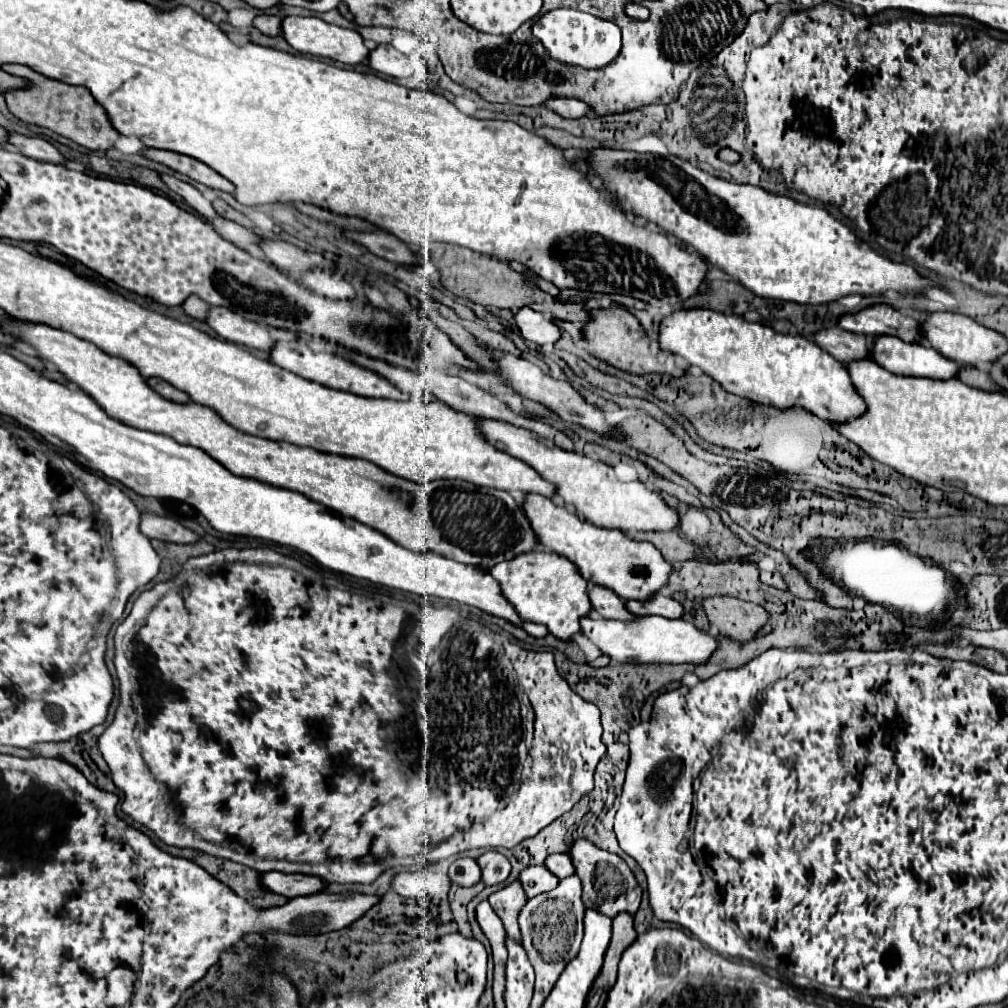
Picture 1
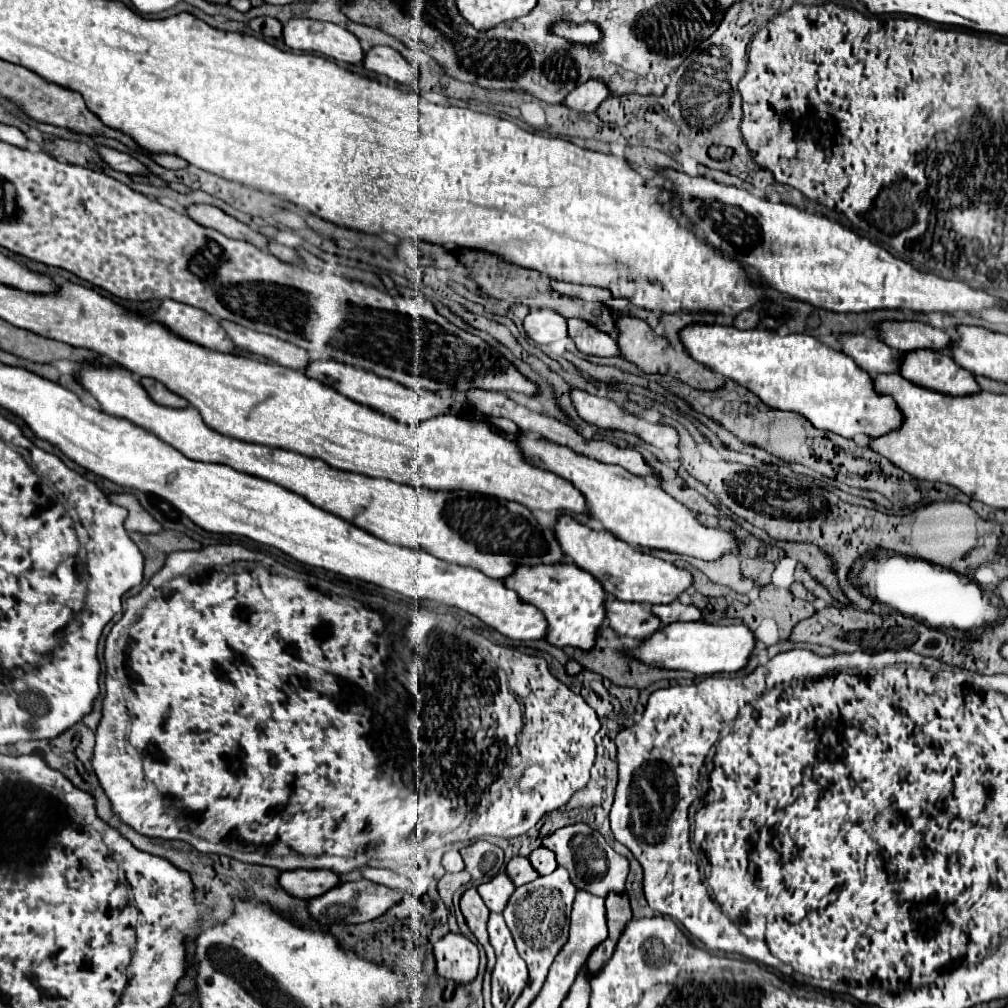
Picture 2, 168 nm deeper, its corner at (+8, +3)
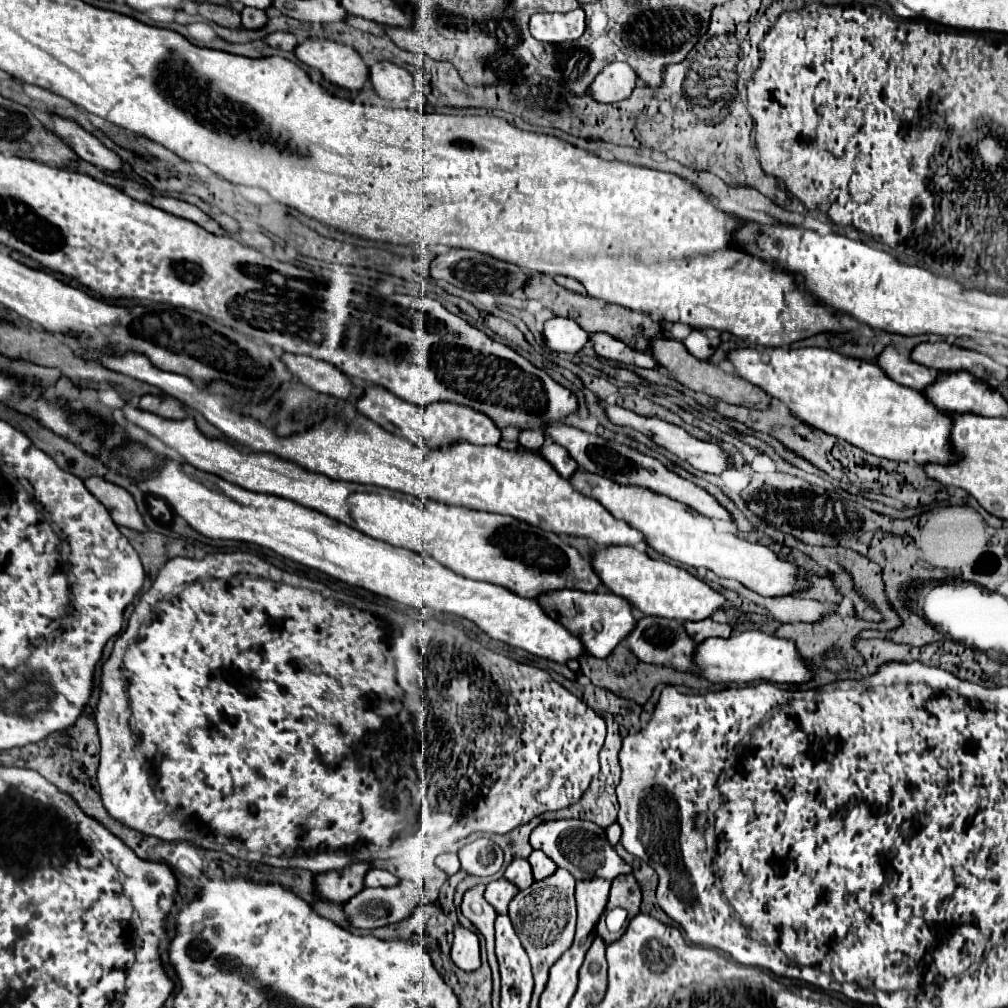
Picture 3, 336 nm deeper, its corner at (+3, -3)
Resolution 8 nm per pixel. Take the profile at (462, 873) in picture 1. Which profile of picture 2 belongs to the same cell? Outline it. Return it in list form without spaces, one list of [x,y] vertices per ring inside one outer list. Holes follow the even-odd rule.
[[[449,851],[443,855],[443,867],[447,873],[459,873],[465,869],[465,863],[463,863],[463,857],[459,851]]]

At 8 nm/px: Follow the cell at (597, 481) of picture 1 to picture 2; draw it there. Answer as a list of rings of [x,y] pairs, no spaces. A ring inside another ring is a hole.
[[[521,433],[515,443],[527,463],[551,471],[563,477],[565,481],[571,481],[573,487],[579,489],[585,501],[589,503],[589,515],[601,521],[603,529],[633,547],[667,549],[679,555],[691,555],[705,561],[719,559],[723,553],[737,549],[737,539],[733,535],[721,529],[703,527],[701,523],[697,523],[693,511],[689,511],[683,503],[675,501],[661,487],[647,483],[643,477],[637,477],[617,465],[605,465],[589,457],[581,457],[569,447],[551,443],[547,439],[535,439],[525,433]]]

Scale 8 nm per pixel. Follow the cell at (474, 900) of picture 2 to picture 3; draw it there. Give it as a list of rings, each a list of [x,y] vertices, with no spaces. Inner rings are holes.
[[[474,885],[464,893],[462,901],[462,915],[468,917],[474,927],[486,937],[486,947],[488,947],[488,959],[490,965],[494,965],[494,921],[496,921],[496,911],[488,901],[484,899],[484,885]]]

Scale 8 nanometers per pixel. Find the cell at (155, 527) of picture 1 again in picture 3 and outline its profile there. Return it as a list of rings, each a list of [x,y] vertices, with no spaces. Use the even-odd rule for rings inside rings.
[[[88,477],[84,479],[84,485],[108,509],[116,525],[124,525],[134,531],[146,531],[142,515],[136,509],[134,497],[126,489],[104,481],[102,477]]]

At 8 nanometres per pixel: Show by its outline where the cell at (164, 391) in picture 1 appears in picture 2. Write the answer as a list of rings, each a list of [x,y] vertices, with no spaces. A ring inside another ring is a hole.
[[[143,377],[143,379],[141,379],[141,385],[143,385],[145,391],[149,393],[149,397],[151,397],[155,403],[159,403],[159,405],[165,405],[165,407],[187,407],[187,405],[189,405],[183,397],[175,395],[173,391],[169,391],[165,385],[161,385],[161,383],[155,381],[155,379]]]

